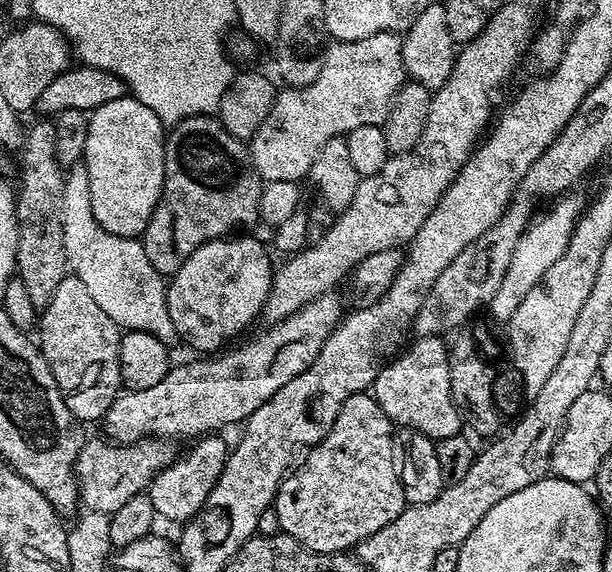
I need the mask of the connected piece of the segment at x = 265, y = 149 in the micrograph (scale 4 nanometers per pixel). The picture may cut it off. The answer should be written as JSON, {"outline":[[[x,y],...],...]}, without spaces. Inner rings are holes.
{"outline":[[[379,33],[357,41],[332,41],[324,49],[322,71],[314,83],[303,89],[284,87],[277,92],[270,115],[262,119],[262,127],[247,142],[248,155],[261,182],[303,182],[311,174],[314,159],[322,151],[322,143],[347,135],[354,127],[383,126],[390,103],[406,80],[403,65],[403,43],[400,33]]]}

